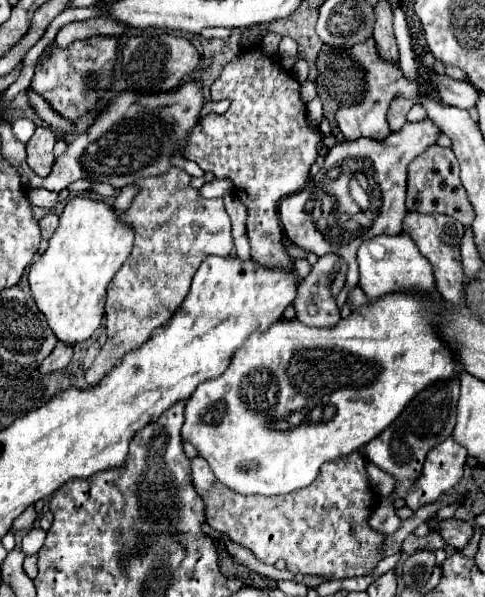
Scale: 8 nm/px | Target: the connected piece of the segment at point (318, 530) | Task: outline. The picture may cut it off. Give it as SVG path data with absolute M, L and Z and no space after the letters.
M361 452L343 456L321 466L317 480L309 488L283 496L241 496L219 484L219 506L213 500L217 478L199 456L191 460L195 492L205 502L205 522L233 542L249 548L261 562L287 562L287 570L341 580L371 574L383 560L385 534L369 526L375 508L375 492L367 474L367 460Z

